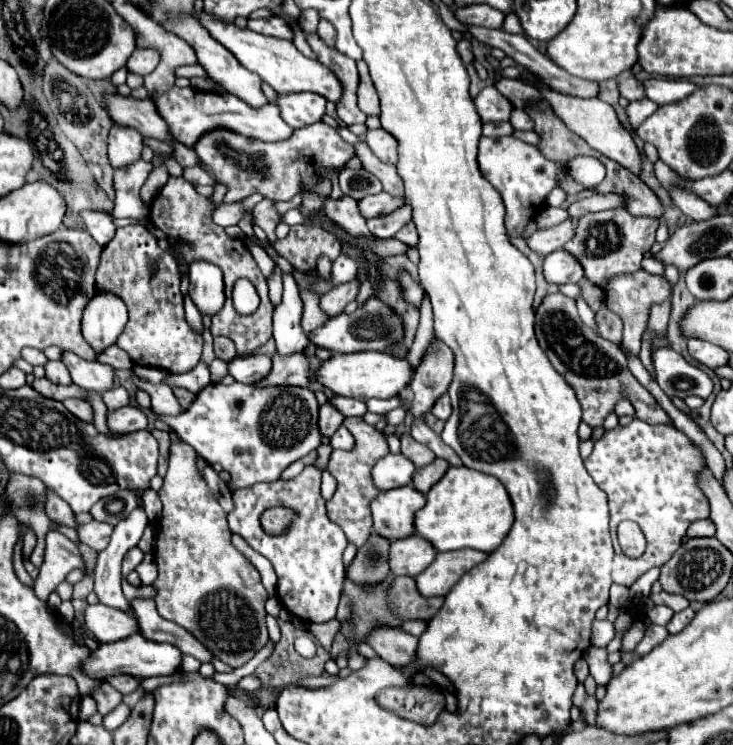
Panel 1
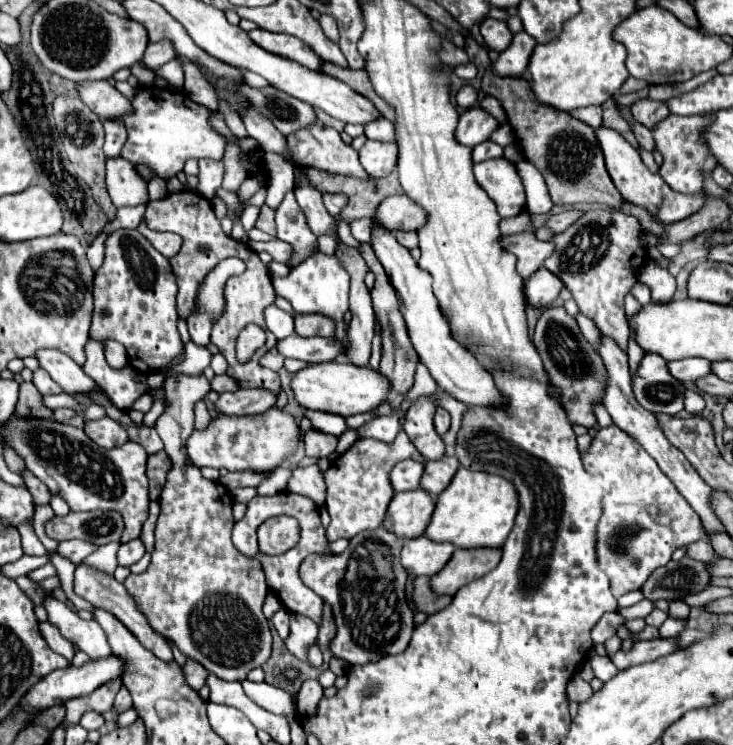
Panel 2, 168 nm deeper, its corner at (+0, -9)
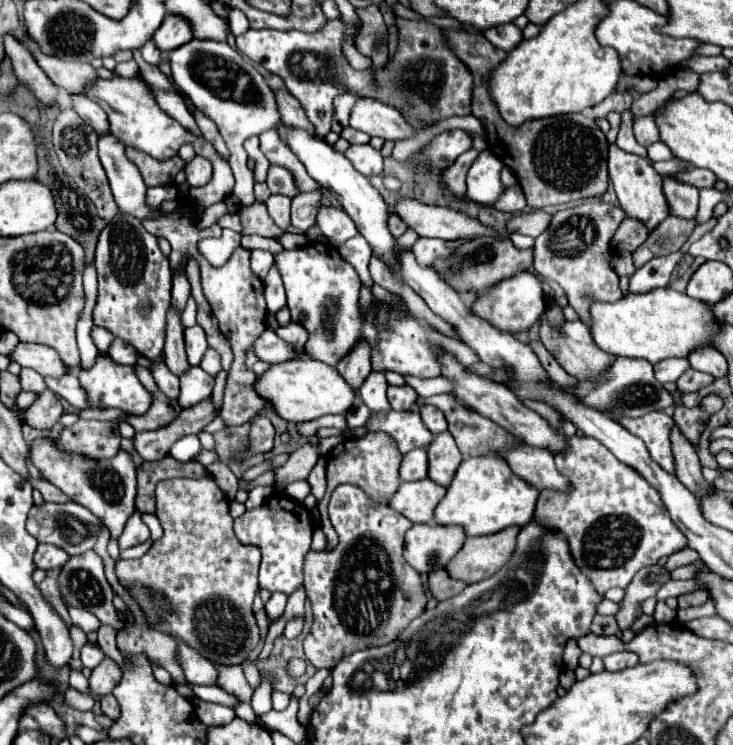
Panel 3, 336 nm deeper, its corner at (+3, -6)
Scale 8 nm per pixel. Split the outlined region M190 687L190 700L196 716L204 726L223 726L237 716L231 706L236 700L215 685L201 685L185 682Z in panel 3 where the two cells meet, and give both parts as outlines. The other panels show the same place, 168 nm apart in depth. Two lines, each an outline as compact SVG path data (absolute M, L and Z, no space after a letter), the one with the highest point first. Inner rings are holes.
M185 682L190 687L191 697L204 700L206 702L221 704L224 706L233 706L236 700L226 691L215 685L201 685Z
M190 697L192 706L195 707L196 716L204 726L223 726L237 716L231 706L206 702Z

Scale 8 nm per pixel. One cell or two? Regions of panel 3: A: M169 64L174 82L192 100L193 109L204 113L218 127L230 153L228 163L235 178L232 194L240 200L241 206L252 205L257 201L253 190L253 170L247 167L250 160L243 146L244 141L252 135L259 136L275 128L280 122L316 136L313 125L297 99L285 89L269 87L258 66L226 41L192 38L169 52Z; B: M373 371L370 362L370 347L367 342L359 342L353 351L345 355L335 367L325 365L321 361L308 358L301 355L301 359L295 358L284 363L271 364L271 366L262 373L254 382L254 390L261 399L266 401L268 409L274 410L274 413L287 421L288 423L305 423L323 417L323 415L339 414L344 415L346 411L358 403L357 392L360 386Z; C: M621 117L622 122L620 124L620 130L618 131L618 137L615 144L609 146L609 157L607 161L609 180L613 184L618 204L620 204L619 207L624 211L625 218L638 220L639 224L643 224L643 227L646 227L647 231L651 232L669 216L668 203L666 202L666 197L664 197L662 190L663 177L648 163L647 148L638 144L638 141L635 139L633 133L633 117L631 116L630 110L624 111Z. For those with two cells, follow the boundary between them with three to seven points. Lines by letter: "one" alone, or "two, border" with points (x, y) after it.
A: two, border (273, 89), (275, 105), (278, 108), (281, 121)
B: two, border (335, 367), (343, 380), (356, 392)
C: two, border (614, 144), (627, 152), (646, 158)

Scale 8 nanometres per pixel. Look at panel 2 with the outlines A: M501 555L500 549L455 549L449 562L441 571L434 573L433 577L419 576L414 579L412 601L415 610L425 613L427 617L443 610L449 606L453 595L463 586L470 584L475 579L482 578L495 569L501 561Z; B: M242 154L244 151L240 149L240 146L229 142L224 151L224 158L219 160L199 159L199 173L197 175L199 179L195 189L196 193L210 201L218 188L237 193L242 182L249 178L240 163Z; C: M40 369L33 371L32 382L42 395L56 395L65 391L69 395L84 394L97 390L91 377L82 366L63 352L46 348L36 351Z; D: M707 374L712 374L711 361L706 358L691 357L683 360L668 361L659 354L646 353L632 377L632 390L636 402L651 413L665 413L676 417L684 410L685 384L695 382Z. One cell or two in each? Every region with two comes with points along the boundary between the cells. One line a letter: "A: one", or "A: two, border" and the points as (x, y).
A: two, border (430, 577), (429, 587), (435, 593), (451, 597)
B: two, border (222, 158), (224, 173), (220, 187)
C: two, border (40, 369), (44, 369), (63, 390)
D: two, border (668, 361), (668, 371), (683, 382)

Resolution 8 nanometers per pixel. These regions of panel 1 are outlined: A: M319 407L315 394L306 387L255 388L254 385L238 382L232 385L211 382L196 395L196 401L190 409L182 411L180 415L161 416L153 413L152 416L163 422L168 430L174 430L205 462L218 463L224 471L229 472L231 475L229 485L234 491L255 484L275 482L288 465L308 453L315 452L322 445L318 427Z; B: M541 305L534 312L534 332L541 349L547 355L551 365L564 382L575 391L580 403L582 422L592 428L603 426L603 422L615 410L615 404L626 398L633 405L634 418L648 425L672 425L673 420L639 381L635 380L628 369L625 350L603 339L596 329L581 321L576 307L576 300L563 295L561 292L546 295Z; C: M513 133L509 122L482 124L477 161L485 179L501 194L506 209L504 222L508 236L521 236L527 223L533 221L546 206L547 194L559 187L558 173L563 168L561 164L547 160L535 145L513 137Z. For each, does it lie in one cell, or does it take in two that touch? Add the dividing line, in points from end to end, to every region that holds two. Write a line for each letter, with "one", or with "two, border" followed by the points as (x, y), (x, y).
A: one
B: one
C: two, border (512, 134), (496, 137), (482, 136)

